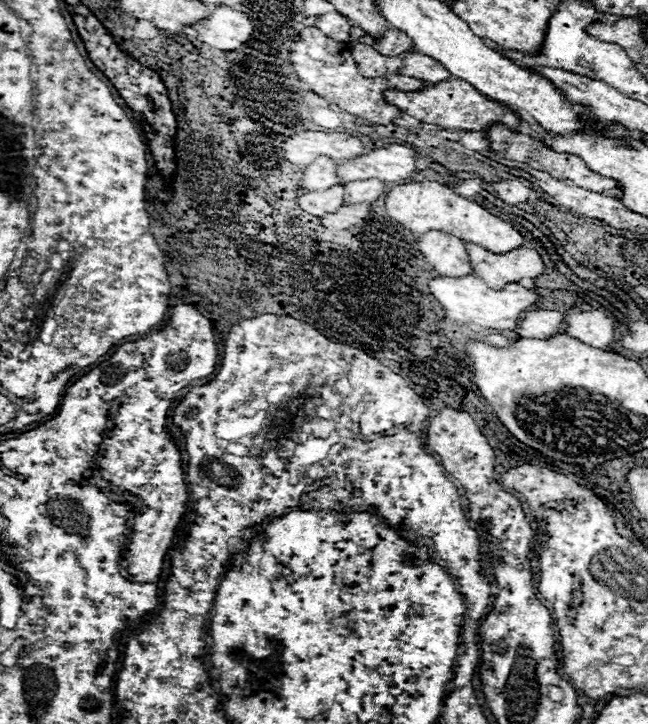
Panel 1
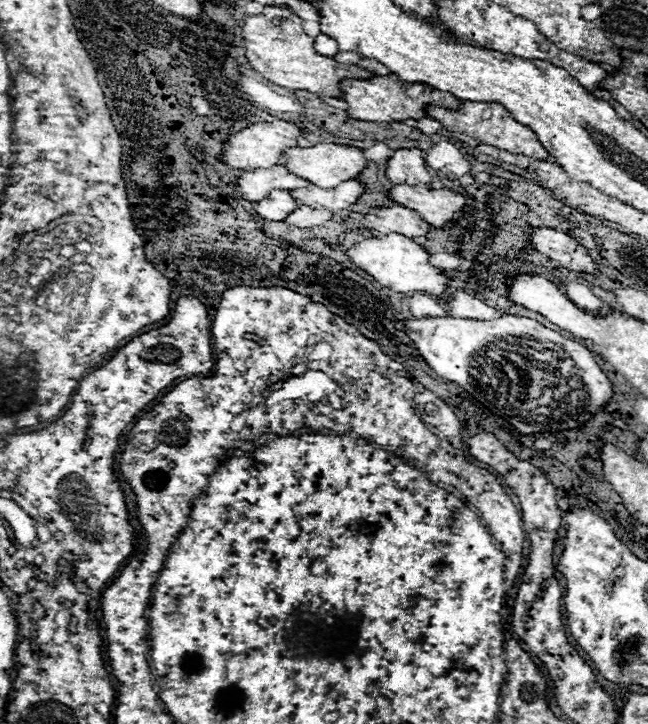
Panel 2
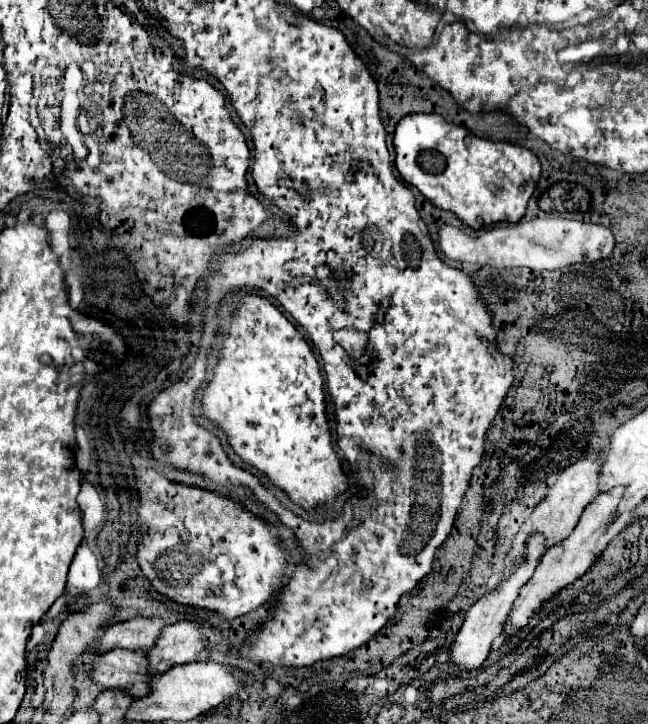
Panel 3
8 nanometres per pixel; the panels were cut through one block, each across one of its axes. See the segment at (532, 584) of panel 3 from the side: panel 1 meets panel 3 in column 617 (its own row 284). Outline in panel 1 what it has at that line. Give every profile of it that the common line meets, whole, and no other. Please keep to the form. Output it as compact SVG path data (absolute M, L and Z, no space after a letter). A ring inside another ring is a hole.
M466 244L474 274L490 288L502 290L506 284L520 282L522 278L536 278L544 270L540 254L532 248L520 246L508 254L492 254L476 244Z

